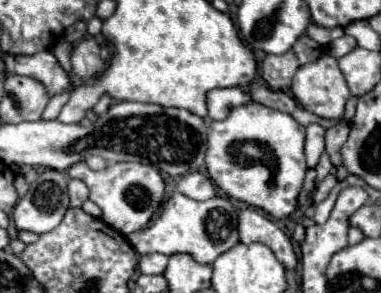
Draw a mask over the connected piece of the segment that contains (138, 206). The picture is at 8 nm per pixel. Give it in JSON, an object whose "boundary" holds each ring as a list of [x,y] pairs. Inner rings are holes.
{"boundary":[[[79,161],[73,167],[69,167],[67,173],[71,179],[79,179],[89,187],[89,199],[101,207],[103,221],[123,235],[145,229],[165,195],[165,183],[161,173],[155,167],[141,163],[123,161],[123,163],[111,163],[101,171],[93,171],[83,161]]]}

